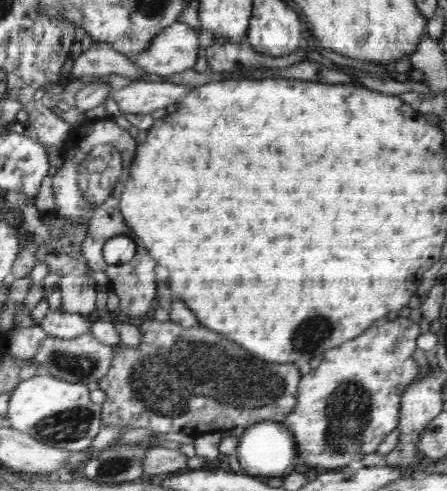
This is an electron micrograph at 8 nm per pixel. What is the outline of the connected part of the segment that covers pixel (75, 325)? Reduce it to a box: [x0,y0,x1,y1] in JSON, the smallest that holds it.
[39,310,92,339]

